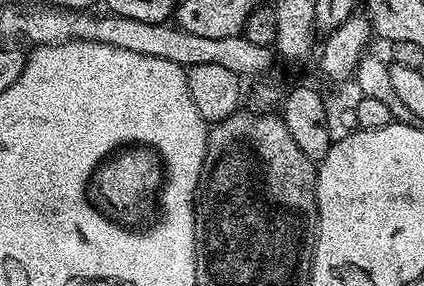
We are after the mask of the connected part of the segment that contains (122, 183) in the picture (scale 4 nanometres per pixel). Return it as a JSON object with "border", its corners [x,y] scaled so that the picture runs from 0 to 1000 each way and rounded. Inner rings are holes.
{"border":[[[276,500],[245,524],[241,556],[222,566],[212,594],[215,619],[205,619],[196,689],[224,745],[318,815],[347,815],[373,794],[406,612],[399,570],[380,545],[380,528],[366,521],[366,507],[290,514],[290,500]]]}

